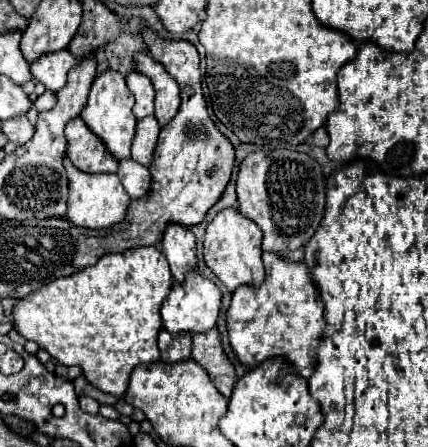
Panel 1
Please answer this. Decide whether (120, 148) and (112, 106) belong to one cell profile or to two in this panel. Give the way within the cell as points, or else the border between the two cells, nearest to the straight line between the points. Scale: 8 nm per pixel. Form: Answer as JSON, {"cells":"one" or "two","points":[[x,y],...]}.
{"cells":"one","points":[[116,128]]}

